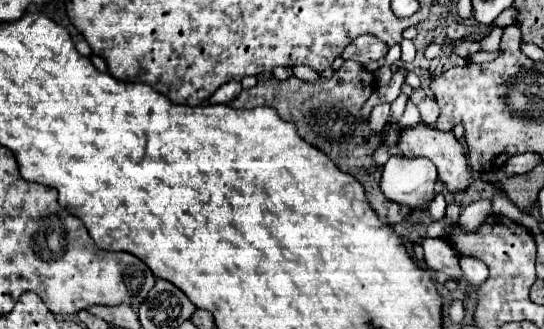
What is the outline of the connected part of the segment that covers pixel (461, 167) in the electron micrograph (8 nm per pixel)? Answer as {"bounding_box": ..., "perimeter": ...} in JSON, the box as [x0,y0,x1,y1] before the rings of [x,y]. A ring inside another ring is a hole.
{"bounding_box":[398,124,472,194],"perimeter":[[[416,124],[414,128],[402,132],[402,136],[398,140],[398,148],[402,150],[404,156],[412,156],[412,158],[424,156],[424,158],[432,160],[436,170],[438,170],[438,180],[446,184],[448,192],[458,194],[458,192],[468,190],[472,186],[472,174],[470,174],[470,168],[468,168],[468,162],[466,162],[466,156],[464,156],[464,148],[454,138],[452,132],[440,132],[440,130],[428,128],[426,124]]]}

